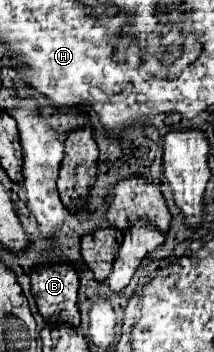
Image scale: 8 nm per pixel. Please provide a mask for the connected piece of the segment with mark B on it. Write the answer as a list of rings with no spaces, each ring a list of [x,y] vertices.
[[[43,265],[35,269],[31,273],[31,289],[37,309],[45,319],[57,315],[61,323],[79,327],[79,279],[71,265]]]

